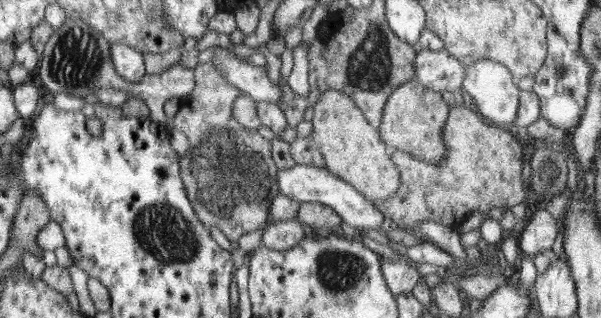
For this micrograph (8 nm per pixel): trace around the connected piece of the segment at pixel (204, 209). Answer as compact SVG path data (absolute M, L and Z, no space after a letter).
M211 61L198 63L194 67L196 85L193 92L181 99L180 109L173 119L173 126L185 134L188 149L181 162L182 180L191 199L200 204L198 216L207 227L217 226L231 241L238 241L243 234L252 230L265 229L274 220L269 220L269 206L277 196L282 196L281 186L278 185L278 172L272 158L272 140L266 140L262 132L250 130L242 126L234 117L234 104L244 94L238 85L230 83Z

